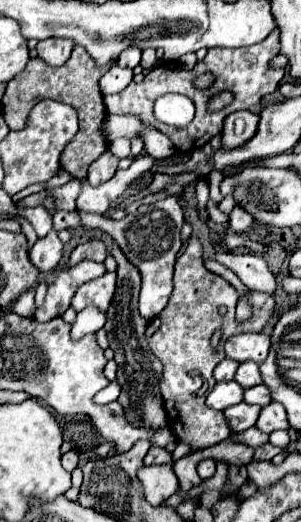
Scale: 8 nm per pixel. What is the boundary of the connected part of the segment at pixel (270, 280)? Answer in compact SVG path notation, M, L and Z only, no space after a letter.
M217 248L215 260L221 262L223 266L227 266L229 270L233 270L239 280L249 288L249 290L257 290L257 292L267 292L277 296L277 282L275 276L269 272L267 262L261 256L233 256L225 250Z

